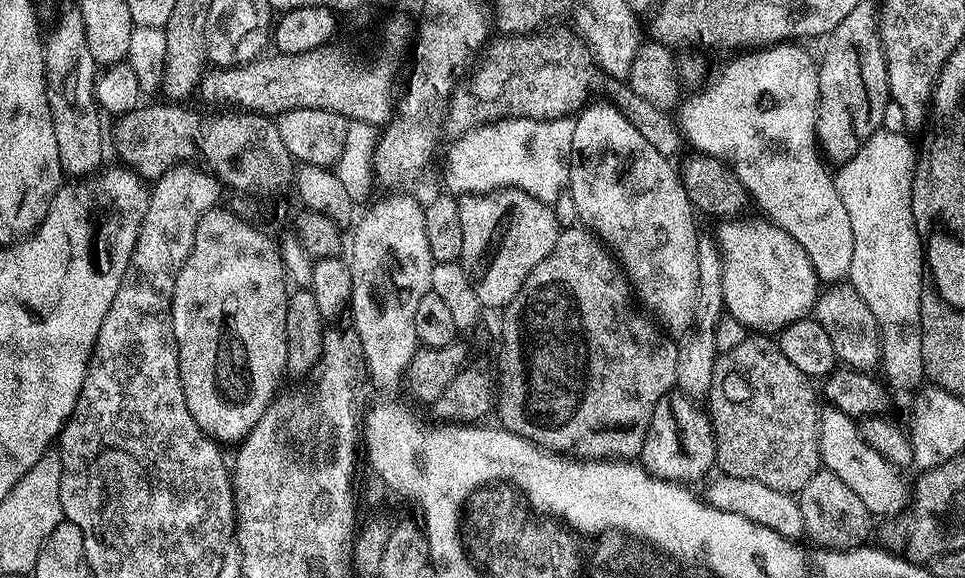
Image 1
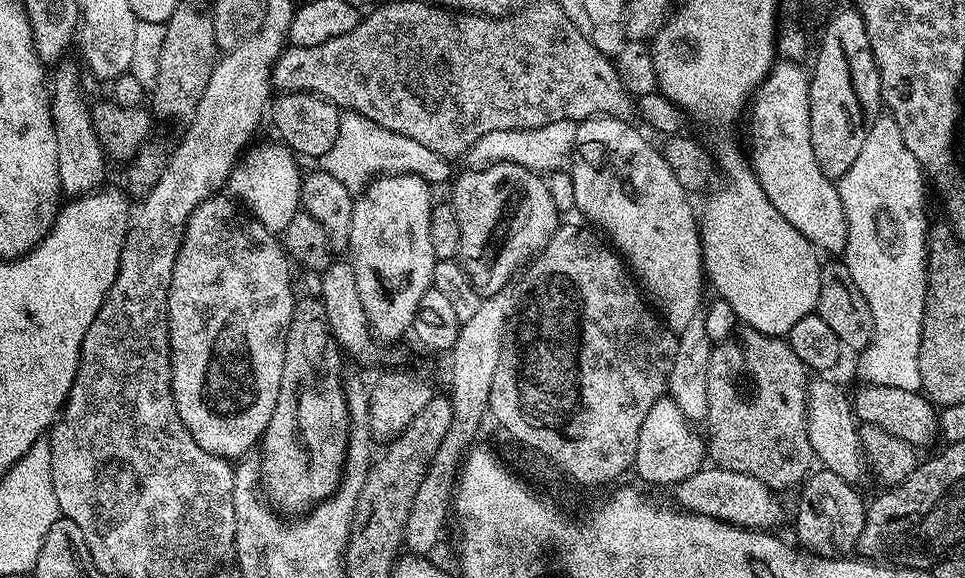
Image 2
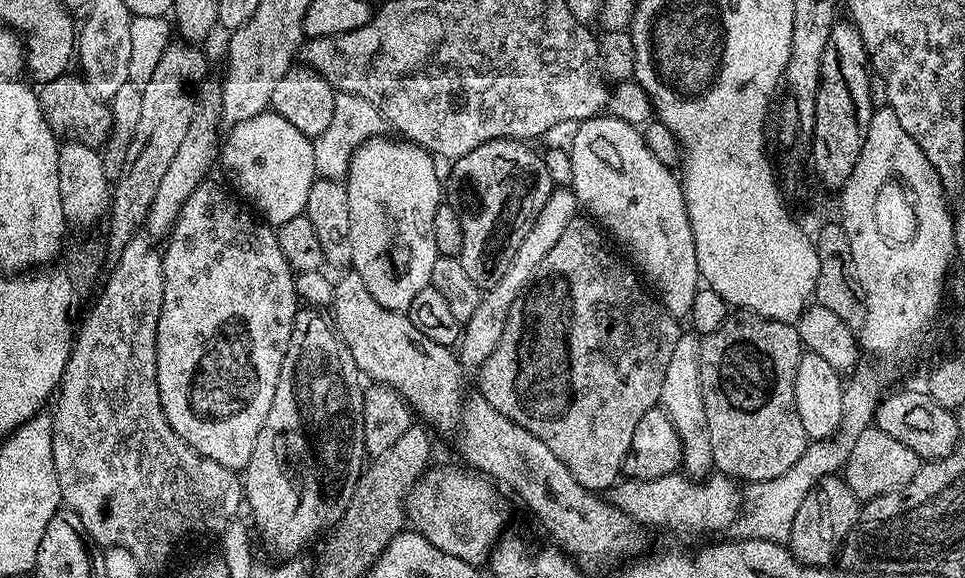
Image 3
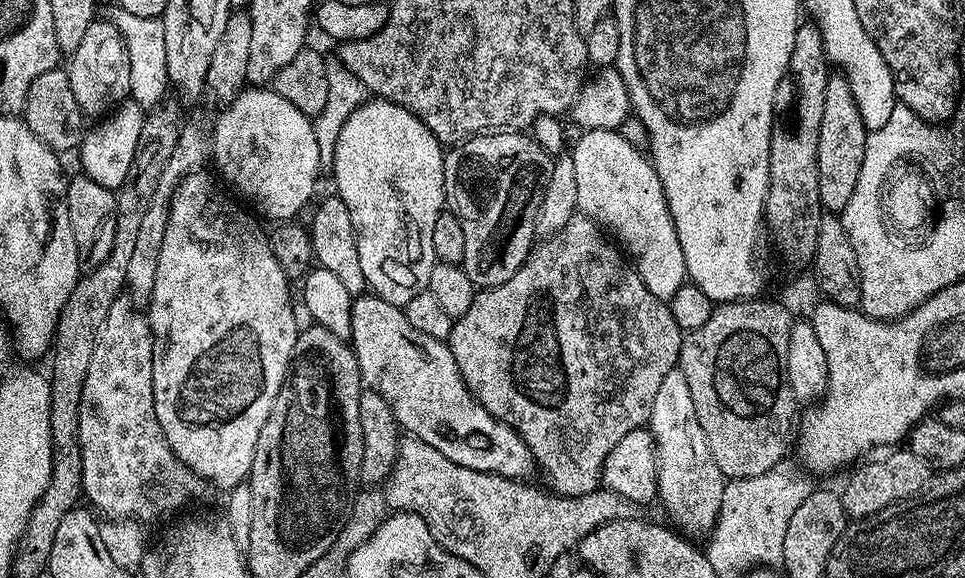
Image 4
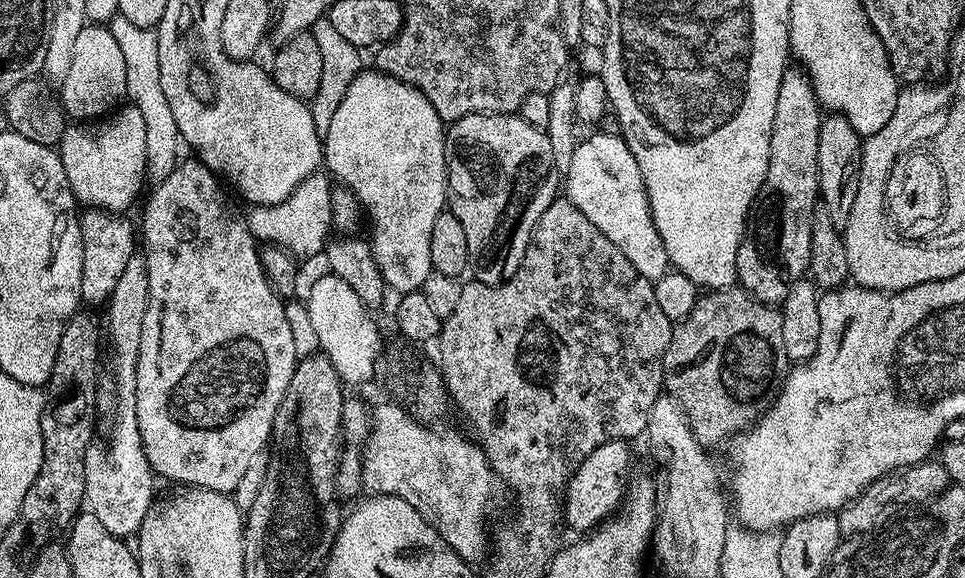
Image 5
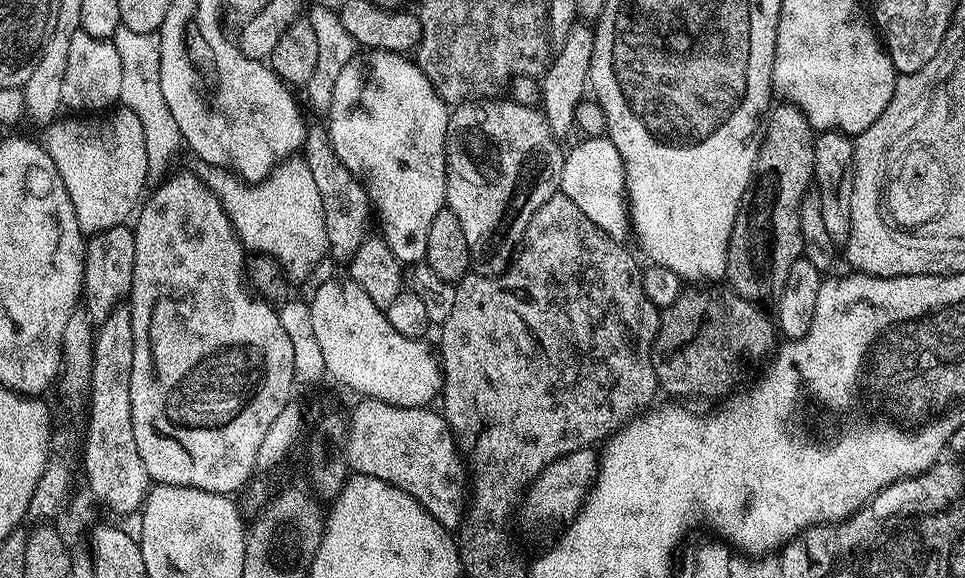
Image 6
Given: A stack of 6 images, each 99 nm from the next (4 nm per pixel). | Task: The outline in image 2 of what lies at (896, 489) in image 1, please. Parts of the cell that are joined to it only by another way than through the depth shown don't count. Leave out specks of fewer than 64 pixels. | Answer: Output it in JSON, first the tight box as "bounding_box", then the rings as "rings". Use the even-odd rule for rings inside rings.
{"bounding_box":[808,379,866,485],"rings":[[[813,379],[808,385],[808,437],[812,447],[812,455],[817,461],[820,460],[825,469],[838,478],[842,478],[847,484],[859,485],[859,480],[866,476],[866,465],[864,462],[864,451],[860,445],[860,430],[856,413],[853,409],[849,393],[844,393],[832,380]]]}

